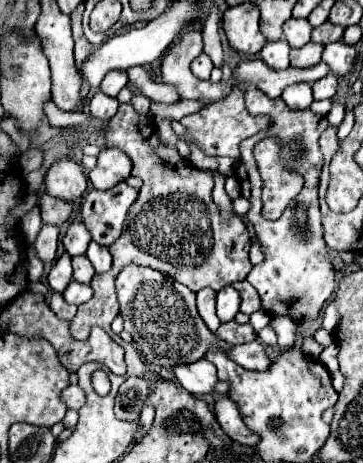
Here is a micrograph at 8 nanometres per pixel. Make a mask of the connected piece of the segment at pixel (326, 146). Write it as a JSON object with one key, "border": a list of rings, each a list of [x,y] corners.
{"border":[[[329,126],[329,128],[323,132],[323,136],[321,136],[319,144],[321,144],[321,152],[323,152],[323,156],[325,156],[325,164],[323,164],[323,172],[321,172],[321,178],[327,178],[327,184],[329,184],[329,156],[333,156],[333,154],[339,150],[337,128]]]}

